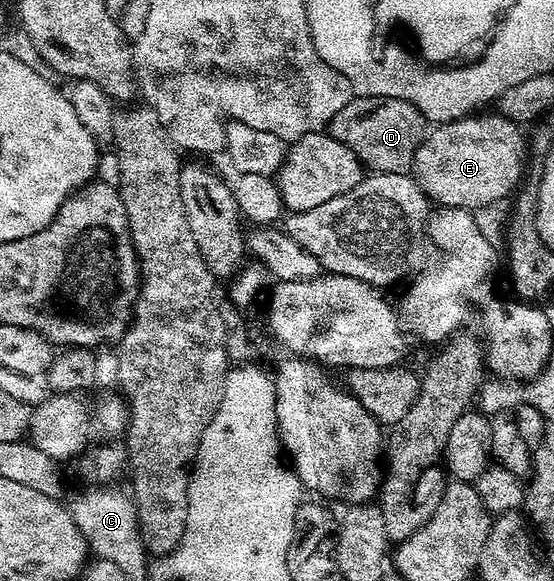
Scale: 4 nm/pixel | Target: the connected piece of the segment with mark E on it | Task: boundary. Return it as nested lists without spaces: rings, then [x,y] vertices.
[[[497,112],[488,115],[469,115],[461,119],[456,119],[448,123],[437,124],[426,136],[423,142],[420,143],[418,149],[415,151],[414,161],[412,162],[411,176],[415,183],[427,198],[437,206],[462,208],[464,210],[479,211],[484,207],[488,207],[504,198],[507,200],[514,192],[516,187],[519,186],[523,178],[523,169],[526,165],[526,137],[521,133],[523,131],[521,126],[512,119],[506,118],[504,115]]]

